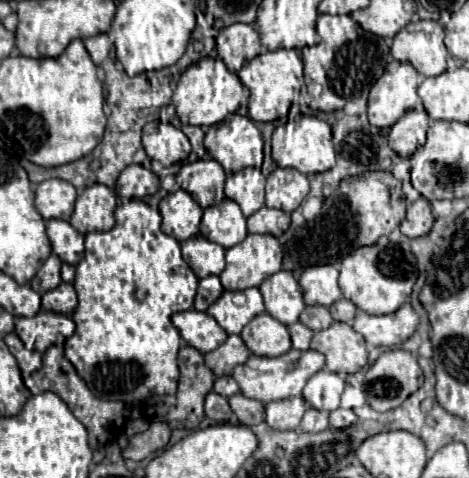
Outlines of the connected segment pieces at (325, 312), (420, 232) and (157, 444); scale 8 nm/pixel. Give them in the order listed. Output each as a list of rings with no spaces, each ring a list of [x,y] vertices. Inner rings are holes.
[[[306,306],[304,312],[300,314],[300,322],[306,324],[310,330],[318,332],[318,330],[328,328],[334,320],[332,320],[328,308],[324,308],[324,306]]]
[[[418,198],[414,204],[408,206],[408,214],[400,224],[402,234],[410,236],[410,238],[418,238],[430,232],[434,224],[434,216],[430,210],[430,202],[424,198]]]
[[[152,422],[148,426],[148,430],[136,434],[130,438],[130,444],[124,452],[124,458],[132,458],[132,460],[144,460],[150,454],[162,450],[170,440],[170,428],[166,422]]]

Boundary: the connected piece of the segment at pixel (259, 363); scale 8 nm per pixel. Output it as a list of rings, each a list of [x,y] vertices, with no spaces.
[[[290,350],[276,358],[264,358],[264,356],[250,356],[242,366],[236,366],[232,376],[240,386],[240,392],[248,398],[260,400],[260,402],[272,402],[272,400],[284,400],[292,396],[302,396],[302,388],[308,382],[312,374],[324,368],[324,356],[316,350]]]

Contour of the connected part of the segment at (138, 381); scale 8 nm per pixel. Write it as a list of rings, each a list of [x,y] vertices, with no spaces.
[[[131,199],[120,204],[114,216],[116,224],[112,230],[86,234],[86,254],[76,266],[74,278],[78,306],[72,320],[76,322],[76,332],[66,340],[66,358],[98,398],[134,404],[150,398],[156,390],[158,394],[176,392],[180,334],[172,326],[170,316],[180,310],[192,310],[198,278],[184,262],[180,244],[160,230],[162,218],[157,206],[141,199]]]

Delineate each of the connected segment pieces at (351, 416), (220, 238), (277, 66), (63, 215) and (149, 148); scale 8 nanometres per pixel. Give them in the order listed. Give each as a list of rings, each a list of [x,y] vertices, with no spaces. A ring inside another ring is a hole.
[[[336,408],[330,412],[330,426],[332,428],[346,428],[346,426],[352,426],[354,422],[356,422],[356,414],[352,410]]]
[[[226,198],[220,204],[206,208],[200,224],[200,234],[224,248],[240,244],[248,236],[246,218],[240,206]]]
[[[285,48],[288,50],[272,50],[272,52],[262,52],[260,56],[256,56],[254,60],[250,60],[248,64],[242,66],[242,70],[238,72],[238,78],[240,82],[250,90],[250,102],[248,102],[248,112],[250,112],[250,118],[256,120],[256,122],[276,122],[276,120],[284,120],[288,117],[290,108],[292,106],[301,109],[301,115],[309,114],[312,111],[323,111],[324,110],[312,110],[308,106],[308,96],[310,96],[310,90],[312,90],[312,84],[310,84],[310,78],[306,78],[302,74],[302,63],[304,71],[304,56],[302,56],[302,50],[296,50],[296,48]]]
[[[44,180],[36,188],[36,210],[44,220],[70,220],[76,202],[76,188],[66,180]]]
[[[160,120],[148,122],[142,130],[142,146],[152,160],[158,160],[164,166],[184,162],[190,154],[190,142],[186,134],[172,124]]]

